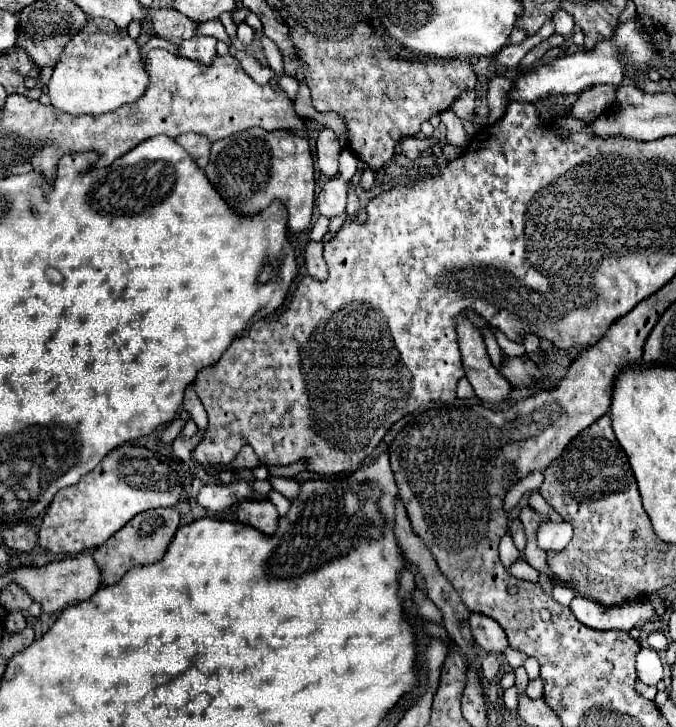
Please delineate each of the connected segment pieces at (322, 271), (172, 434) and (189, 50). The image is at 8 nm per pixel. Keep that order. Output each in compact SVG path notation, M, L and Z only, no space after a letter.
M309 243L305 249L305 265L313 279L325 281L329 277L327 265L323 259L323 243Z
M179 421L179 423L171 423L171 425L161 433L161 441L165 441L165 443L173 443L173 441L175 441L175 437L177 437L177 435L181 435L183 427L185 427L185 423L183 423L183 421Z
M193 35L191 39L187 39L187 43L179 45L179 55L201 65L211 65L217 55L217 39L207 35Z

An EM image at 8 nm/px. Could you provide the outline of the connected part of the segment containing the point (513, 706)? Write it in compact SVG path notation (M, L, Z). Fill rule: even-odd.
M511 687L511 689L507 689L507 691L503 693L503 703L505 703L507 709L517 711L517 707L519 707L519 693L517 693L517 687Z

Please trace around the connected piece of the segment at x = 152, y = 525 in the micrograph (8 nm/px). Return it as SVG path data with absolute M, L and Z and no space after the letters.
M173 507L151 509L145 513L139 513L135 519L131 519L131 523L127 523L127 527L123 527L123 531L117 531L115 535L111 535L111 539L107 539L107 543L103 543L103 547L97 547L93 551L93 557L103 571L103 585L117 583L131 567L149 565L149 563L159 561L165 555L167 545L171 543L177 529L179 529L179 513Z

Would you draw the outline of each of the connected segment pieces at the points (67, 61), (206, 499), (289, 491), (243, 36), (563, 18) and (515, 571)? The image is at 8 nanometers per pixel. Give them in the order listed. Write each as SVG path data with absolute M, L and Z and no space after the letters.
M93 17L85 27L71 35L69 43L63 47L47 89L51 105L63 113L101 115L139 99L145 93L147 83L149 79L137 43L125 29L117 29L111 19Z
M235 481L231 485L203 485L199 495L197 495L197 503L209 511L223 511L235 503L241 503L245 499L253 499L255 497L255 489L251 487L251 483L247 481Z
M269 477L271 485L275 491L279 491L281 495L285 495L287 499L295 499L299 495L299 489L301 489L301 483L297 479L285 479L285 477Z
M241 23L237 27L237 39L239 39L241 45L251 45L253 43L253 37L255 37L255 31L247 23Z
M557 11L553 15L553 23L555 23L555 33L559 33L563 37L571 37L571 33L573 33L573 19L565 11Z
M517 559L515 563L511 563L509 573L517 579L527 579L527 581L537 581L537 577L539 577L539 573L525 559Z

